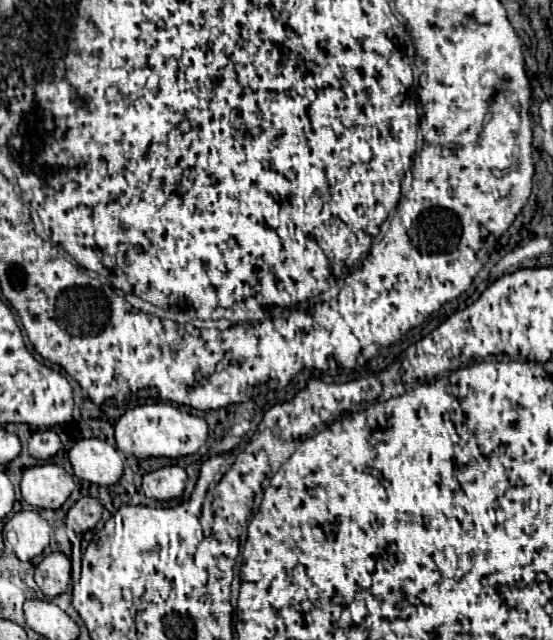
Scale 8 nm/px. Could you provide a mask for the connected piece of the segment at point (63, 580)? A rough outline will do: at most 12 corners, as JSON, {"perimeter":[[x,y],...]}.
{"perimeter":[[51,552],[35,568],[35,582],[49,598],[71,580],[71,560]]}

